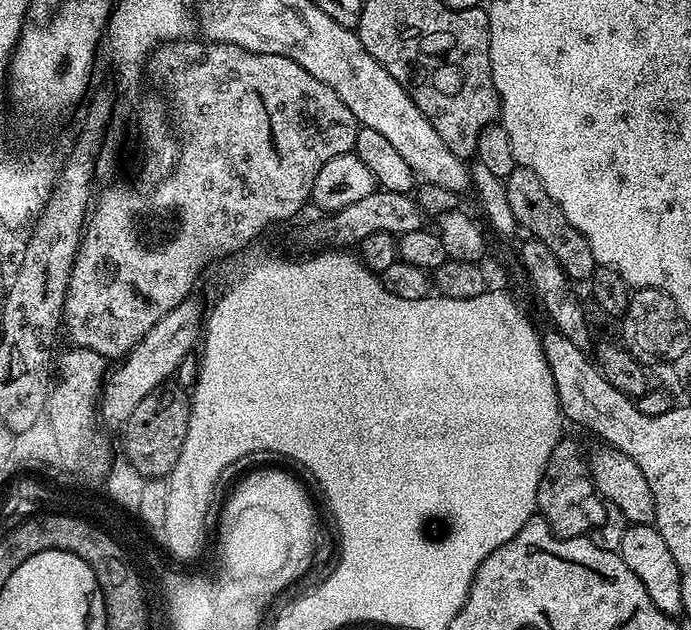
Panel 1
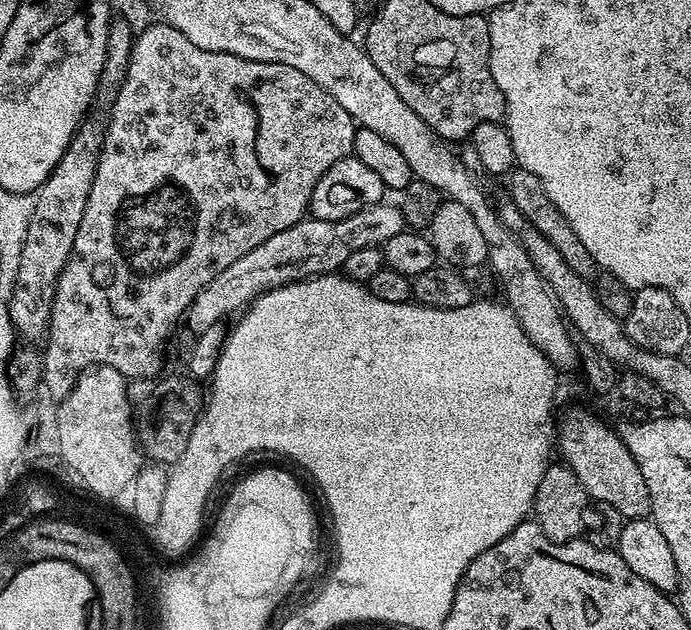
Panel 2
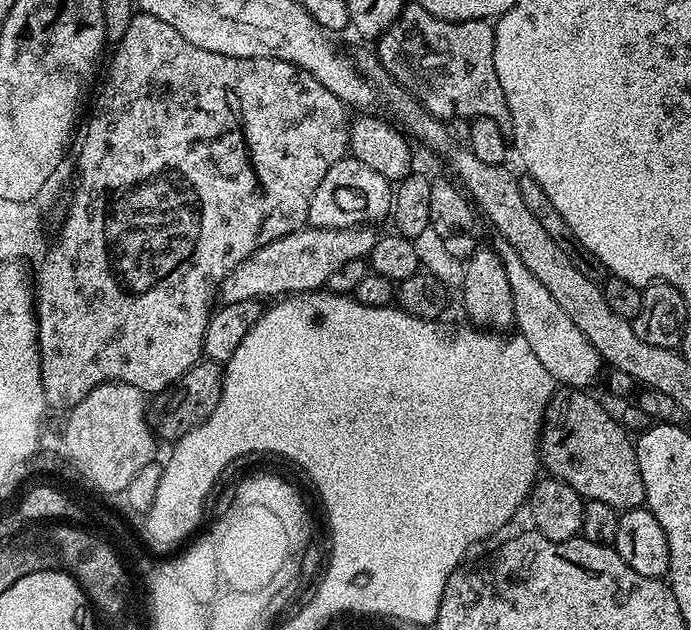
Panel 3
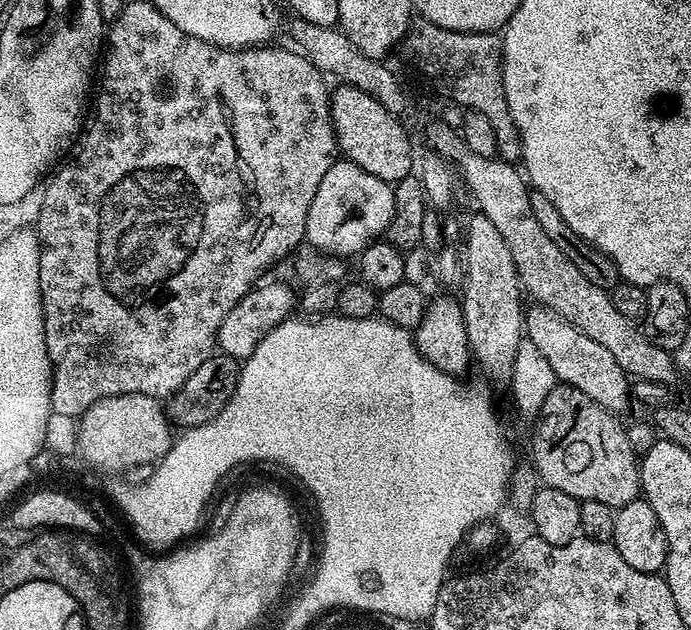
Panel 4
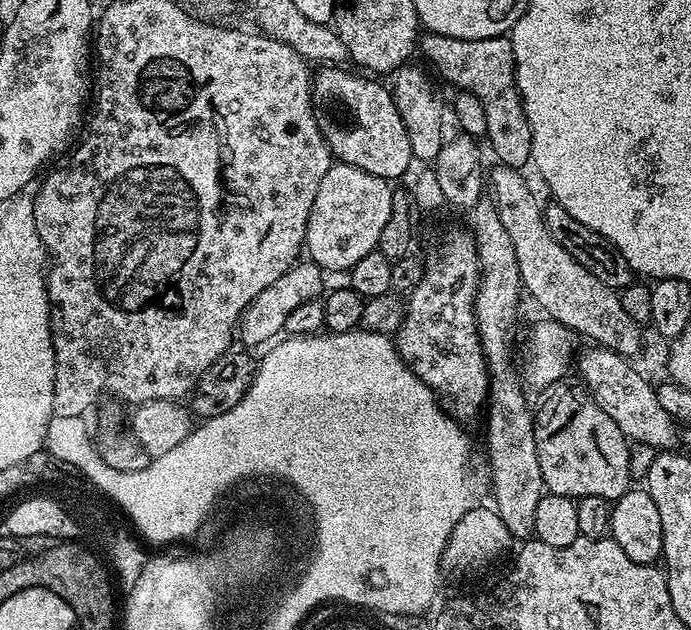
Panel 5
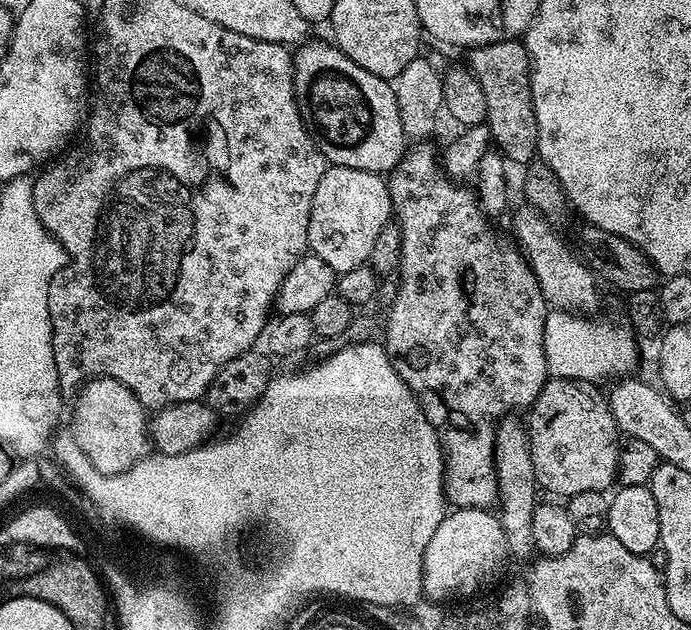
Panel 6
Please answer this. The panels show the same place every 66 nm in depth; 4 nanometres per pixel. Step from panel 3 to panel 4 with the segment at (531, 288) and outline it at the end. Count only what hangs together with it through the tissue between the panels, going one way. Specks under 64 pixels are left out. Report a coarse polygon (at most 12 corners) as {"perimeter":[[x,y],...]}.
{"perimeter":[[543,306],[526,336],[559,383],[613,414],[630,377],[606,346]]}

